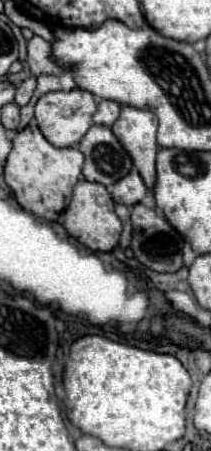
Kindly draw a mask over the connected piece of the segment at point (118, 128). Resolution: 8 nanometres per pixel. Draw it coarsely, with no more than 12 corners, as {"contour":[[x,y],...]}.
{"contour":[[122,106],[114,136],[154,186],[158,118]]}

